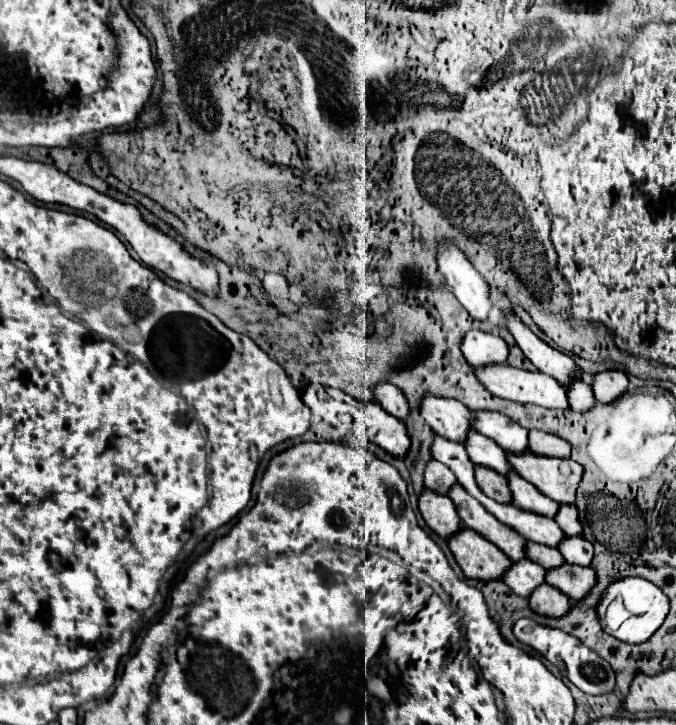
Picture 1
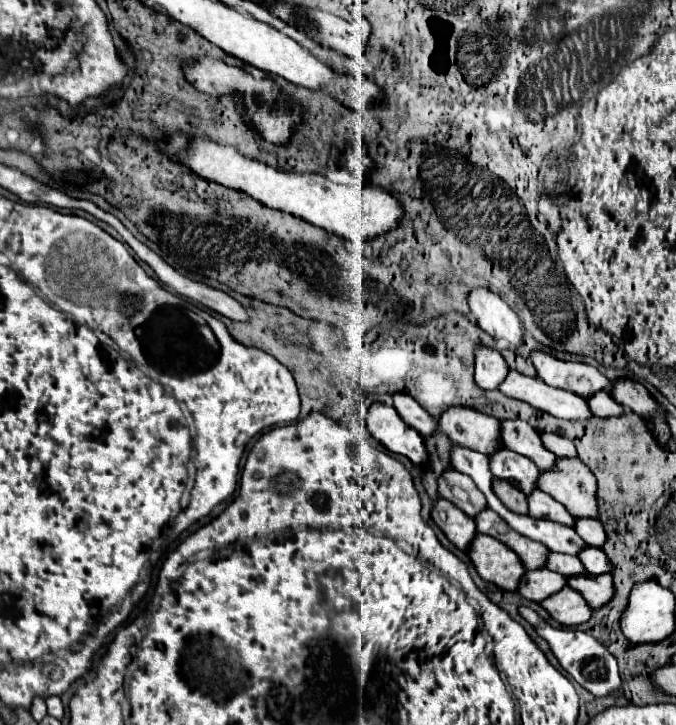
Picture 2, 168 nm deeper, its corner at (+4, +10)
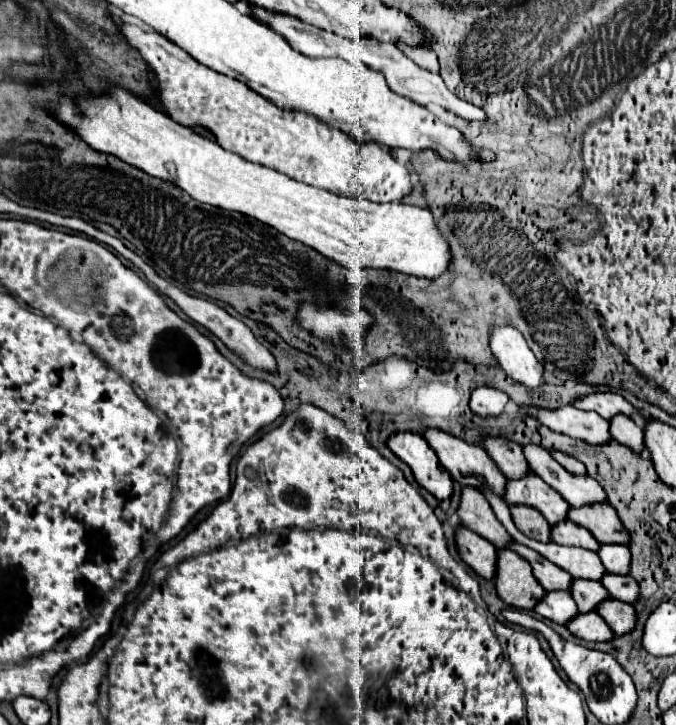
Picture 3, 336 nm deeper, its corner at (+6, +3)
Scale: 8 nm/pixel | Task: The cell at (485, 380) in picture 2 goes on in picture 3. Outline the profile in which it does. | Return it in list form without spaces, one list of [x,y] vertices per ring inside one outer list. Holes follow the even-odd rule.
[[[477,387],[471,395],[471,411],[479,417],[497,417],[507,401],[509,397],[495,387]]]

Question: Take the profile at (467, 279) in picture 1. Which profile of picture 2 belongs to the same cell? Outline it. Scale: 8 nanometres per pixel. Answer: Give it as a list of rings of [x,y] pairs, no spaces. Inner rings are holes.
[[[477,286],[469,290],[467,304],[481,330],[497,340],[507,340],[511,350],[519,346],[525,328],[519,316],[503,302],[503,298],[499,298],[499,294],[493,294],[493,290],[485,286]]]

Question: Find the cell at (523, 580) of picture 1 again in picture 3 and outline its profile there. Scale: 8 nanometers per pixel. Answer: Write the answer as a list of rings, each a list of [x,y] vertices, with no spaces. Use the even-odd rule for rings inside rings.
[[[549,591],[535,607],[535,613],[539,613],[541,617],[559,623],[559,625],[567,625],[567,621],[575,619],[579,615],[579,609],[571,597],[571,593],[567,591]]]

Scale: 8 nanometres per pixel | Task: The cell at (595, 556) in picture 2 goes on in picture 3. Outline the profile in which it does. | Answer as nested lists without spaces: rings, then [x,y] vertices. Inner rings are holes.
[[[607,573],[603,577],[603,587],[611,593],[611,597],[619,599],[619,601],[627,601],[627,603],[637,603],[641,593],[639,593],[639,585],[633,577],[623,577],[623,575],[613,575]]]

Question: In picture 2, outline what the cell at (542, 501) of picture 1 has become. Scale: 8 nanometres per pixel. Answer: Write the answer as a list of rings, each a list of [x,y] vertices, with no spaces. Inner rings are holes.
[[[533,490],[533,494],[527,494],[529,502],[529,514],[535,518],[545,518],[545,520],[555,520],[565,526],[573,526],[573,516],[561,506],[557,500],[553,500],[549,494],[541,490]]]

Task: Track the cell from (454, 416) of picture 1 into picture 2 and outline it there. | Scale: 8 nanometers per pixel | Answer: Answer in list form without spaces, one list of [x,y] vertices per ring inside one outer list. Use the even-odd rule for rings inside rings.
[[[451,406],[441,414],[439,430],[445,432],[453,444],[483,454],[491,454],[499,442],[499,420],[479,410],[465,410],[465,406]]]

